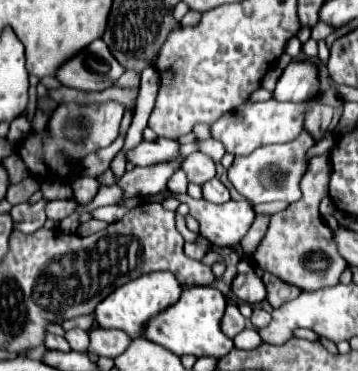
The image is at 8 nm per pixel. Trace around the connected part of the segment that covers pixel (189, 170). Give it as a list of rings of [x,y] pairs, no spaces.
[[[202,152],[190,154],[190,156],[184,160],[182,170],[186,172],[188,182],[198,184],[198,186],[202,186],[204,182],[208,182],[210,178],[216,176],[216,164],[212,162],[210,156],[206,156],[206,154],[202,154]]]

